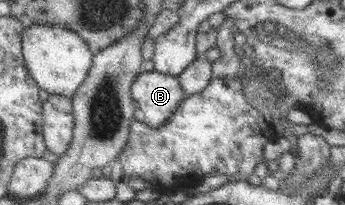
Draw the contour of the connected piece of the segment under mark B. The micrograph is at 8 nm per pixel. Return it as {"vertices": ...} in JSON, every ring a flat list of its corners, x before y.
{"vertices":[[155,70,142,71,132,94,136,101,136,120,153,129,168,123,187,98,179,76]]}

